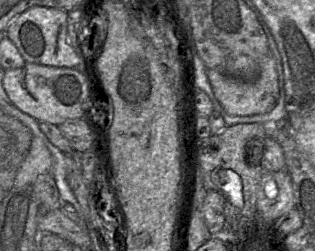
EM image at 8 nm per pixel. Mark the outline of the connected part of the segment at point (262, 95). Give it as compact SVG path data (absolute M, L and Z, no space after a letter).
M270 52L261 60L260 73L254 81L243 81L227 77L215 70L207 69L207 77L213 93L224 110L233 116L256 115L269 112L274 108L279 96L278 76L275 60Z

